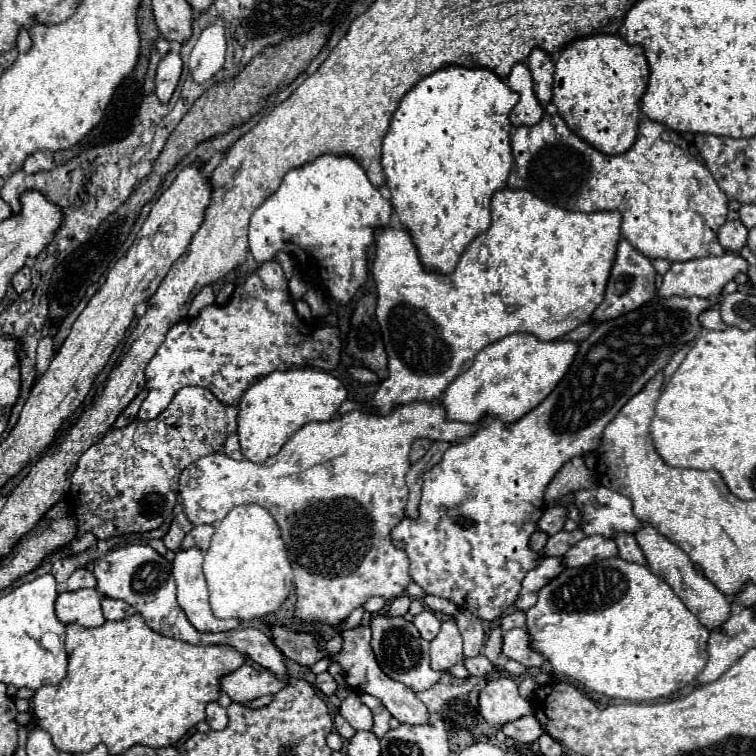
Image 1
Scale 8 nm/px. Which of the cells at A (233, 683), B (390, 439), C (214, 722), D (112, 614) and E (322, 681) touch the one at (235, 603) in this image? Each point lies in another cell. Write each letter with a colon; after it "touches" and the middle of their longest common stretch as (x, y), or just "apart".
A: apart
B: touches (278, 528)
C: apart
D: apart
E: apart

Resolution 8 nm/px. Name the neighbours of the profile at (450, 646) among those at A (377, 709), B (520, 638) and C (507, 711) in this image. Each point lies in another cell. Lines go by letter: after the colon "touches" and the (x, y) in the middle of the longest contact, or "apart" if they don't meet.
A: apart
B: apart
C: apart

